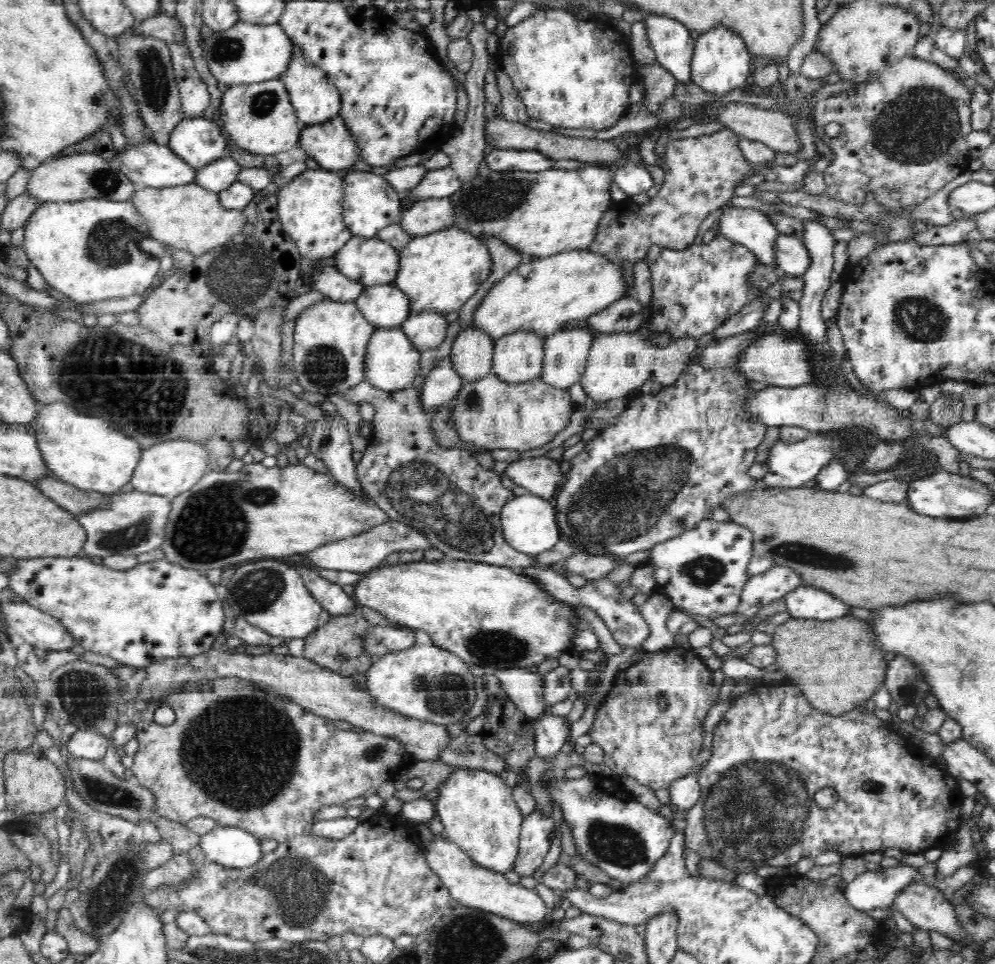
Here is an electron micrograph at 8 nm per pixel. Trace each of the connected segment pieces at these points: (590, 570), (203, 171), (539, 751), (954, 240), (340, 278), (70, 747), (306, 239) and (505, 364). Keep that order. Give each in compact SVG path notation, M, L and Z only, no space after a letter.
M580 551L565 558L563 560L563 568L565 568L565 572L581 574L590 581L591 579L606 576L622 562L621 559L612 553L594 555Z
M227 154L199 168L194 183L219 193L238 180L241 170L242 167Z
M548 711L540 716L540 720L532 721L532 730L535 734L536 755L544 763L558 756L567 743L569 729L565 721Z
M965 215L946 226L931 225L927 232L914 236L913 240L922 245L959 244L962 240L966 240L968 234L976 228L974 217Z
M322 268L309 283L309 288L335 302L353 302L365 290L361 282L348 279L336 268Z
M78 730L67 741L65 750L73 758L102 761L110 746L108 741L109 738L105 738L99 732Z
M306 169L276 191L277 211L284 231L296 244L300 255L315 263L337 254L353 238L344 222L343 178L337 171Z
M530 330L508 333L495 341L493 368L500 381L522 383L541 377L545 337Z

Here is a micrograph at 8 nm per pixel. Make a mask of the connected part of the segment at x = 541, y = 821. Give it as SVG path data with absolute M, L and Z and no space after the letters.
M538 812L524 817L520 831L519 858L516 860L514 872L530 876L542 866L550 842L554 838L554 820L544 818Z

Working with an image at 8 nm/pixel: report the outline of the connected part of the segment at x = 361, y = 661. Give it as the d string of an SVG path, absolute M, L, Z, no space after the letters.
M360 611L350 614L350 616L330 616L323 627L319 625L312 634L306 636L303 656L342 676L350 677L358 672L366 672L372 666L374 658L363 651L363 634L372 627L374 626L364 619Z

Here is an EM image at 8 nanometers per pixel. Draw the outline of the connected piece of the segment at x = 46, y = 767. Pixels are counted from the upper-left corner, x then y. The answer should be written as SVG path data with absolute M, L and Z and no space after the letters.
M29 746L28 749L10 750L4 760L4 775L6 797L16 803L20 811L41 815L54 812L62 804L66 780L58 771L58 766L48 760L39 748Z

